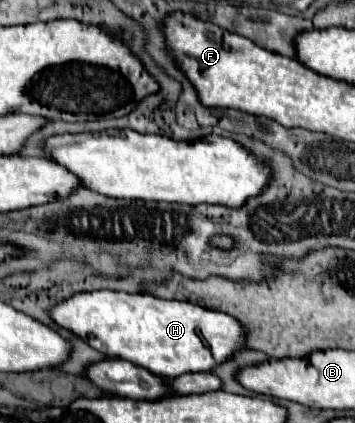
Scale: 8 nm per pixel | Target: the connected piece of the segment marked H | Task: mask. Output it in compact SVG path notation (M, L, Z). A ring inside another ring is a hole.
M93 290L93 292L77 292L69 300L63 300L49 312L49 316L65 330L71 330L83 342L87 342L97 352L103 352L109 358L123 358L157 376L179 376L185 372L209 372L219 362L231 358L231 354L243 348L243 328L241 324L217 310L201 308L191 302L179 300L163 300L151 294L129 294L117 290Z

